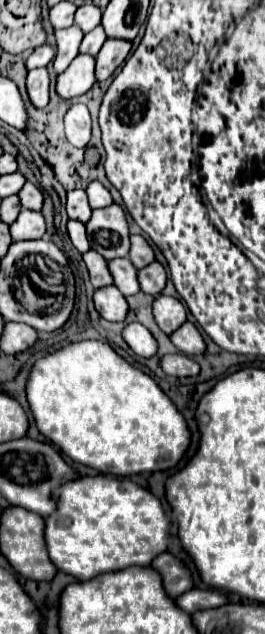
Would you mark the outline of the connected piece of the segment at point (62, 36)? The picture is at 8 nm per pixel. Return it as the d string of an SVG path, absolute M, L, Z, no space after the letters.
M76 26L64 28L64 30L56 30L54 38L56 38L56 56L54 56L54 70L60 74L64 72L64 68L68 68L68 64L78 56L78 46L82 40L82 32Z

